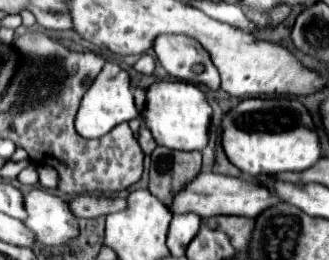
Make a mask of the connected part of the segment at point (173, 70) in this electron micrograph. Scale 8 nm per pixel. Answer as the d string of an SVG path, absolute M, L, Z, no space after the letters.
M164 34L154 40L154 52L162 68L178 78L192 84L204 84L210 90L220 88L220 74L210 60L210 54L192 38Z

